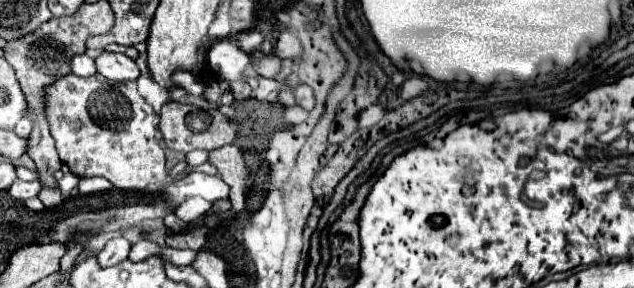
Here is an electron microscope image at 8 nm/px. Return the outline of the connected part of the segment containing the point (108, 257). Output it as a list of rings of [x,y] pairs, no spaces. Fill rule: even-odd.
[[[113,238],[107,242],[107,246],[97,254],[97,262],[99,266],[115,266],[123,260],[127,260],[131,244],[125,238]]]

